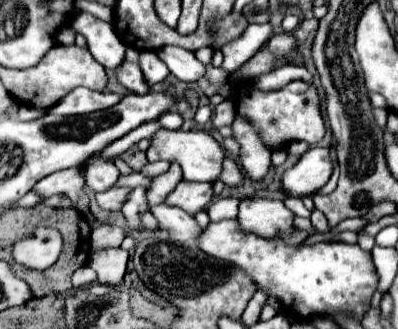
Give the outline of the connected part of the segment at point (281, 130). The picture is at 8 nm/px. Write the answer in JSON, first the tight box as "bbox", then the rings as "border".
{"bbox":[235,80,325,152],"border":[[[291,80],[287,86],[273,92],[263,92],[249,83],[239,84],[238,88],[235,106],[239,116],[243,116],[249,124],[253,124],[253,128],[257,128],[261,142],[271,152],[287,148],[287,144],[297,140],[317,144],[325,136],[325,122],[321,116],[321,98],[313,84]]]}

